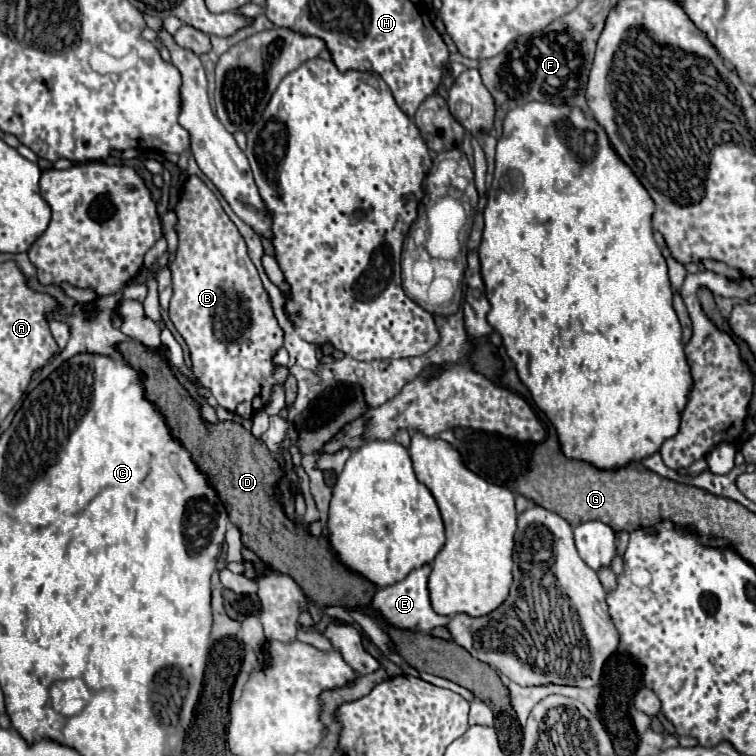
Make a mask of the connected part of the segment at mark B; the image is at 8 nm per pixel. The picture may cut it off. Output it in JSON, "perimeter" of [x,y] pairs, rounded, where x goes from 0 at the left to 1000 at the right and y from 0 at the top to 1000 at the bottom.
{"perimeter":[[[262,233],[249,235],[249,241],[243,246],[243,257],[233,272],[233,283],[235,283],[235,296],[233,296],[235,331],[233,331],[230,347],[225,349],[228,381],[230,381],[230,392],[225,397],[225,423],[233,431],[233,437],[243,444],[243,450],[251,460],[251,474],[254,474],[251,489],[254,489],[259,505],[254,505],[251,497],[243,497],[222,476],[220,460],[217,460],[217,466],[212,463],[212,468],[217,468],[222,484],[228,487],[228,492],[233,492],[233,500],[238,503],[238,508],[246,513],[246,519],[262,534],[262,545],[275,548],[275,556],[283,556],[275,561],[286,560],[288,552],[286,542],[275,534],[275,529],[262,521],[262,513],[278,516],[278,521],[288,529],[288,534],[294,540],[302,540],[302,545],[315,548],[320,553],[331,553],[352,537],[360,511],[373,508],[381,497],[378,487],[362,487],[362,481],[360,481],[362,466],[373,458],[373,437],[360,415],[354,389],[347,381],[341,360],[328,341],[325,323],[323,323],[320,312],[315,310],[307,291],[299,286],[288,262],[272,249],[272,243]]]}

